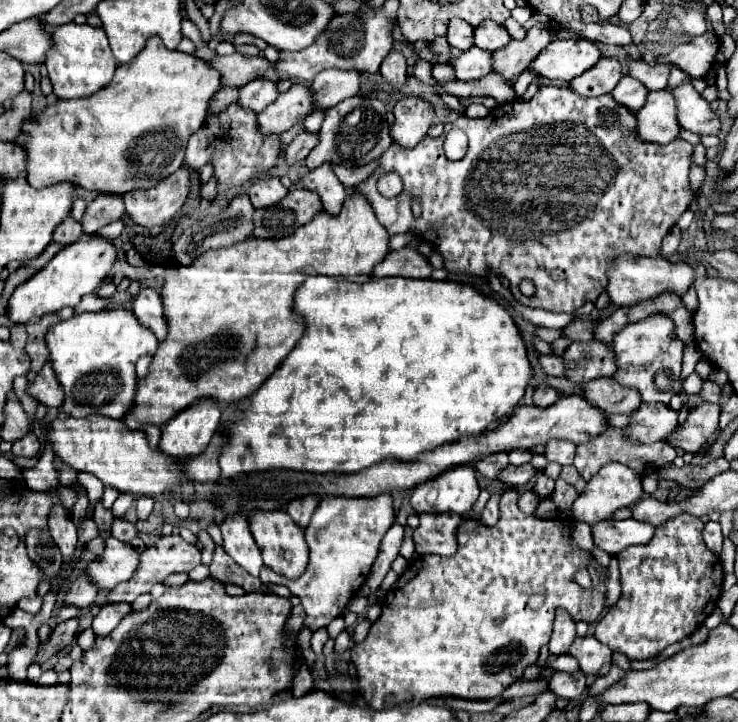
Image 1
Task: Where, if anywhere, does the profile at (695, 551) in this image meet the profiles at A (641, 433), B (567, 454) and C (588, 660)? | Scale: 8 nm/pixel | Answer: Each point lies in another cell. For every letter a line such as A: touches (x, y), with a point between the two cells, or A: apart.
A: apart
B: apart
C: touches (603, 643)

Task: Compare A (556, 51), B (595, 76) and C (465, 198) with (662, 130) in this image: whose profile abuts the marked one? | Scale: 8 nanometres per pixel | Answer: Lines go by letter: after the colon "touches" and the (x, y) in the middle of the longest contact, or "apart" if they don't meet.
A: apart
B: apart
C: touches (647, 140)

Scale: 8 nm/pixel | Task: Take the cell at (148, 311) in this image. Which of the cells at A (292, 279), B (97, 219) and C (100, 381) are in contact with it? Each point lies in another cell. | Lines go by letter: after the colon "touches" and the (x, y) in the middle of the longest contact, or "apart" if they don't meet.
A: touches (164, 316)
B: apart
C: touches (143, 324)

